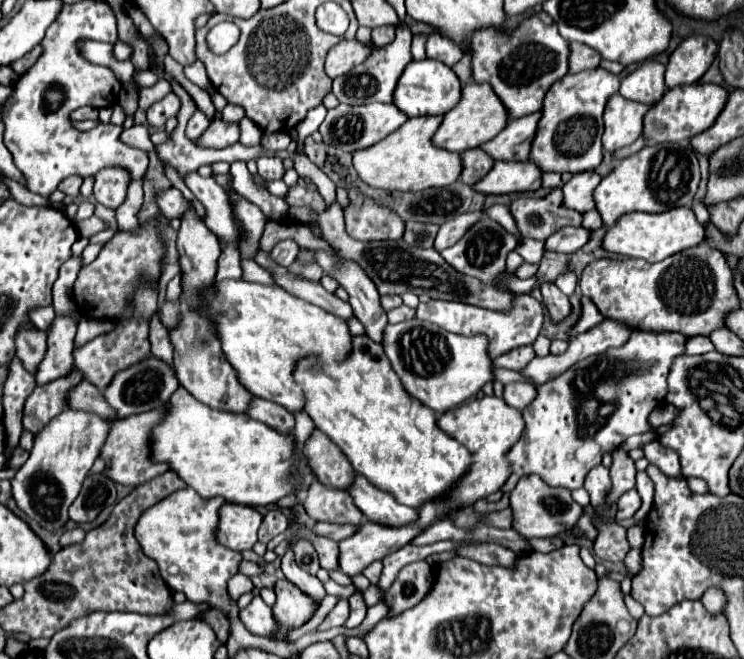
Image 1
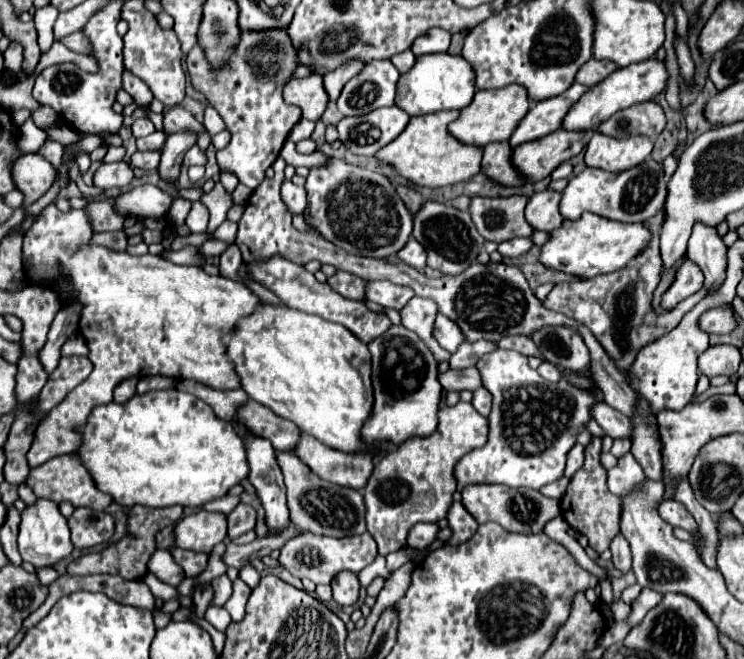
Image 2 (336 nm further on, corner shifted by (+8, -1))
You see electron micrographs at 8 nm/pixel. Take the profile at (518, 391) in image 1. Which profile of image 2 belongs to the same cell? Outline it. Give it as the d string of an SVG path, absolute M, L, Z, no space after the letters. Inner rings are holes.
M484 387L478 389L478 391L474 391L472 405L476 407L476 411L478 411L480 415L488 417L488 415L490 415L490 409L492 409L492 395L490 395L490 391L486 391Z

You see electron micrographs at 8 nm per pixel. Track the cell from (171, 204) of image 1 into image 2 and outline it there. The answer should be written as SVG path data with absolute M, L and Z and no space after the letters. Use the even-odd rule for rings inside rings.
M102 163L100 169L94 173L94 185L100 189L112 189L112 187L126 187L134 181L134 171L128 167L128 163Z

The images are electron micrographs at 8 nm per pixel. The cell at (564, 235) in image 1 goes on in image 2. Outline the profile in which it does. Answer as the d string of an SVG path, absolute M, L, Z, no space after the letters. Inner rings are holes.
M526 237L526 239L510 239L510 241L504 241L504 243L500 243L500 247L498 247L498 251L504 255L504 257L520 257L520 255L524 255L526 251L530 251L534 247L534 243L532 243L532 239L530 237Z

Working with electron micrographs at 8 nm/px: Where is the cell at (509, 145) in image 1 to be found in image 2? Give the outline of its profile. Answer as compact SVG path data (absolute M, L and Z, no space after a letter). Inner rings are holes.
M572 83L572 87L568 91L564 91L562 95L532 103L526 117L518 123L516 131L512 133L510 147L518 147L520 143L546 137L546 135L554 133L556 129L560 129L560 123L562 123L564 115L568 113L570 105L574 101L578 101L578 97L586 91L588 91L586 85Z

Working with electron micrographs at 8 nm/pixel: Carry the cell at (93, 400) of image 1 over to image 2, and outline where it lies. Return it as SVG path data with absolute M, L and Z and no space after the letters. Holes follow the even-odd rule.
M124 379L124 381L114 389L114 401L116 401L116 403L128 401L128 399L136 393L136 383L138 383L138 379Z

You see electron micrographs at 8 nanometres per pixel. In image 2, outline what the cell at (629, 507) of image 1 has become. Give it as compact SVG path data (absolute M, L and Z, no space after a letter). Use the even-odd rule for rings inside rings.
M618 533L612 543L610 543L610 551L612 551L612 563L618 571L626 573L632 565L632 553L630 553L630 545L626 541L626 537L622 537L622 533Z

